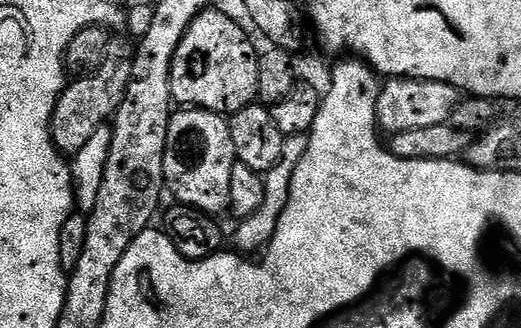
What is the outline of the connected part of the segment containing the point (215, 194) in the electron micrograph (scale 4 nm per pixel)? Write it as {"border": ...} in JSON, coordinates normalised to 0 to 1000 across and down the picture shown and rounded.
{"border":[[[353,326],[332,348],[322,375],[319,466],[315,470],[315,564],[321,591],[332,595],[340,622],[370,631],[409,662],[432,652],[441,625],[441,527],[449,527],[455,497],[449,430],[441,430],[438,363],[428,351],[397,338],[386,326]]]}

